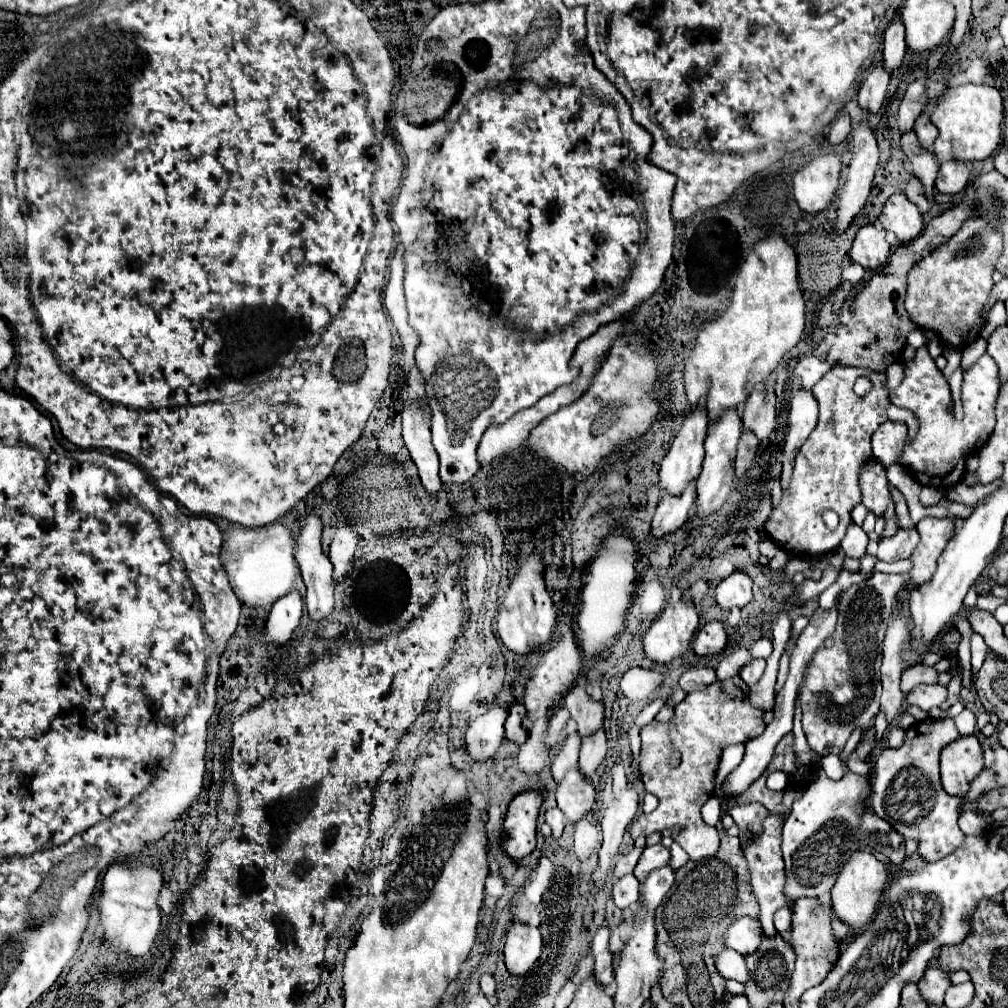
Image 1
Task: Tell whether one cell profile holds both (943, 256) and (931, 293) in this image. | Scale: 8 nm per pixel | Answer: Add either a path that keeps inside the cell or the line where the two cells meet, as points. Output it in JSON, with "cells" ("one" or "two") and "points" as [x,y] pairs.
{"cells":"one","points":[[939,275]]}

